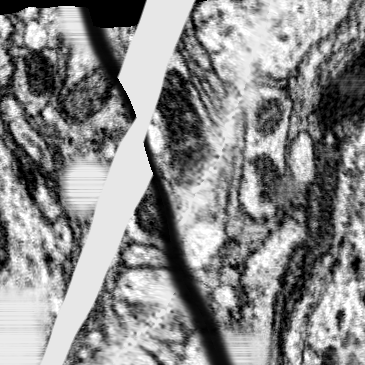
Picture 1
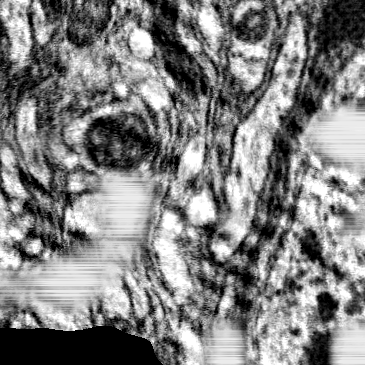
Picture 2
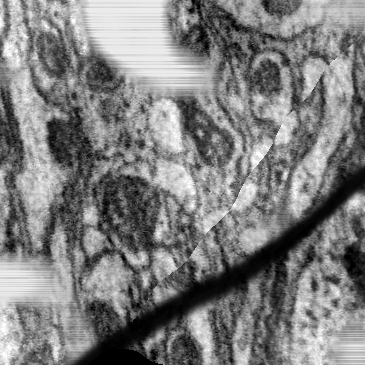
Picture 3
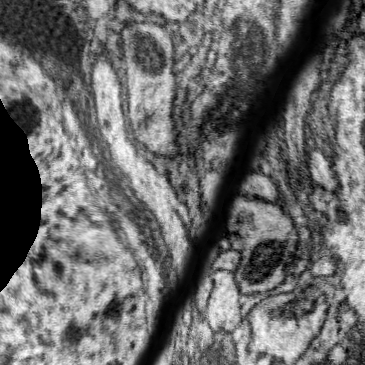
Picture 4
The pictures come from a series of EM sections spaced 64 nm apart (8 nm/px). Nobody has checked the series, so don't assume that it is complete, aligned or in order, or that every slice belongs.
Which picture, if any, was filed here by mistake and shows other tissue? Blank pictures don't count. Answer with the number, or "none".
none

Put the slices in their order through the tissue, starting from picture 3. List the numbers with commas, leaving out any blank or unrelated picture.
3, 2, 4, 1

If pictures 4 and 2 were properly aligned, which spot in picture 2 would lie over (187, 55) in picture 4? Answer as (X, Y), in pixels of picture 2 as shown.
(215, 24)

